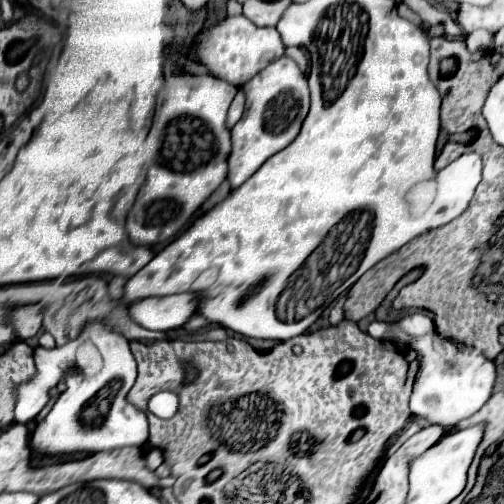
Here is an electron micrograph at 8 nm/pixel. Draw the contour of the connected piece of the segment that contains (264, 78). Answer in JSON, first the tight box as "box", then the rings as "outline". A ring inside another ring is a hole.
{"box":[229,56,309,188],"outline":[[[281,56],[255,74],[247,84],[241,86],[245,92],[245,112],[231,130],[231,154],[229,154],[229,176],[231,188],[241,186],[269,156],[283,150],[299,134],[301,122],[309,112],[309,88],[305,74],[289,56]]]}

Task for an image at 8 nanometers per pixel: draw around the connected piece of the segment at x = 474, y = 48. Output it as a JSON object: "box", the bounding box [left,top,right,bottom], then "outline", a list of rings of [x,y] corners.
{"box":[465,30,491,52],"outline":[[[479,30],[479,32],[471,32],[471,34],[467,34],[465,42],[467,42],[467,48],[469,48],[471,52],[479,52],[479,50],[483,50],[483,48],[487,46],[489,38],[491,38],[489,32],[481,32],[481,30]]]}

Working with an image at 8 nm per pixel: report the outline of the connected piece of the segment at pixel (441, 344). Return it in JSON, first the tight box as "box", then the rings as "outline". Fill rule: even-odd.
{"box":[409,332,495,434],"outline":[[[439,332],[413,338],[409,348],[417,352],[419,360],[419,374],[413,382],[409,400],[409,410],[413,416],[427,420],[431,426],[439,426],[441,434],[449,434],[461,420],[475,414],[489,400],[495,382],[495,364],[477,348],[453,338],[443,338]]]}

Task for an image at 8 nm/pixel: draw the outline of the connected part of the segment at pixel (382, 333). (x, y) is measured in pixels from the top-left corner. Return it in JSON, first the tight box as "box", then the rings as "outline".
{"box":[369,320,391,340],"outline":[[[375,320],[375,322],[369,324],[369,334],[371,334],[373,338],[381,338],[381,340],[383,340],[383,338],[389,336],[389,332],[391,332],[391,328],[389,328],[385,322],[377,322],[377,320]]]}

